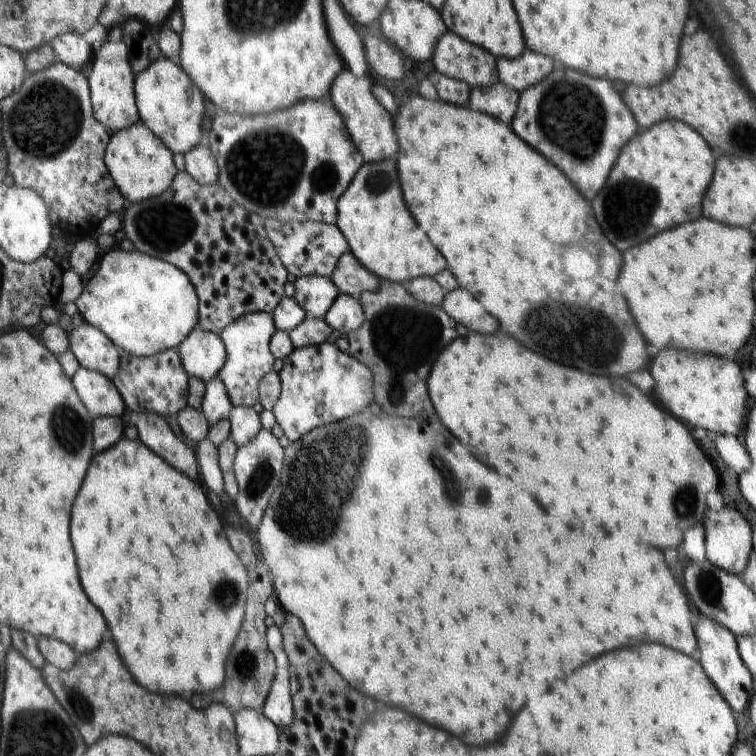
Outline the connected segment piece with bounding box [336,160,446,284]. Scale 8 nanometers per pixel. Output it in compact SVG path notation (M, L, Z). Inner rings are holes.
M365 162L337 201L337 208L336 225L344 234L349 250L378 278L405 284L420 276L436 276L446 268L444 256L418 230L404 206L394 162Z

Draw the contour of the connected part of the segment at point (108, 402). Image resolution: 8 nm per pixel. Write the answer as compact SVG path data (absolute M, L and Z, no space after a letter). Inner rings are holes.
M80 367L71 380L78 398L82 400L92 418L123 417L127 411L116 386L104 374Z

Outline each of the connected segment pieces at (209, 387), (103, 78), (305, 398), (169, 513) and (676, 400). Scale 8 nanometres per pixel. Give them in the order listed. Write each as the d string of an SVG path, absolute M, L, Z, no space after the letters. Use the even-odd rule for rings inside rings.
M216 376L212 380L205 382L206 393L202 402L201 412L208 418L208 424L214 426L221 419L229 418L232 411L232 402L230 396L224 388L224 382L220 382L220 378Z
M107 41L100 52L94 57L93 69L88 78L92 107L96 120L109 132L123 130L137 124L140 119L134 96L134 80L136 74L132 72L128 60L128 48L123 41Z
M323 343L294 350L281 361L281 394L273 409L275 422L290 443L306 432L367 411L374 400L373 373L362 362L341 352L336 344Z
M124 437L109 450L104 450L104 454L100 452L94 454L94 458L90 462L90 468L88 468L88 474L86 474L86 478L82 482L82 488L78 490L78 496L74 500L72 518L70 518L70 536L72 536L72 546L74 546L74 554L76 554L76 566L78 566L82 588L88 594L88 598L94 602L94 606L102 612L102 616L106 618L108 628L110 628L110 632L112 632L112 636L116 640L118 654L120 654L122 662L128 666L128 670L132 672L134 680L140 686L144 686L146 690L150 690L150 692L178 694L178 696L188 699L189 696L195 693L208 693L217 690L224 683L224 664L226 664L226 658L234 645L236 634L238 634L242 618L244 618L246 592L248 592L246 590L248 588L246 578L248 576L246 576L246 570L244 570L240 558L230 548L230 544L228 544L228 540L224 536L224 528L220 524L220 518L212 510L210 502L206 500L206 494L204 494L202 486L192 482L190 478L182 476L176 470L178 468L168 464L164 458L160 458L156 452L152 452L148 446L145 446L138 439L129 440Z
M660 350L652 358L650 374L656 380L656 396L662 406L666 406L678 420L684 420L688 426L712 430L716 434L736 436L748 416L746 400L749 394L744 390L744 378L738 364L724 358L712 358L712 354L692 354L684 350Z

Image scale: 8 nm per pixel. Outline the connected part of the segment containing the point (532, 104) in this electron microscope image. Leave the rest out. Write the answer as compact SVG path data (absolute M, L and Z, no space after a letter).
M555 62L554 70L546 78L519 94L518 110L511 128L526 144L566 174L586 200L594 200L594 196L602 190L622 148L640 130L634 114L622 102L622 96L612 88L608 80L598 80L576 70L568 70L566 66L560 66L560 62Z

